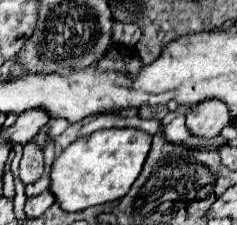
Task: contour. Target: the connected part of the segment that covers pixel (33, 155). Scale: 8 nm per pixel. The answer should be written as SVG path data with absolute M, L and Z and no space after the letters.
M32 138L32 142L28 142L24 146L18 176L20 176L22 184L34 184L36 180L40 180L42 174L44 174L44 152L36 144L36 138Z

